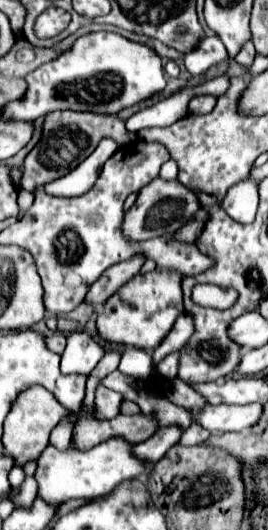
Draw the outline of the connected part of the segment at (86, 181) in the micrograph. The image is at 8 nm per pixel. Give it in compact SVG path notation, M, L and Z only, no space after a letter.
M103 139L97 145L97 149L77 169L73 169L65 177L61 177L61 179L45 185L45 191L49 195L55 195L55 197L77 197L77 195L87 193L95 185L95 181L97 181L103 165L105 165L105 161L117 149L119 149L119 143L117 141Z

